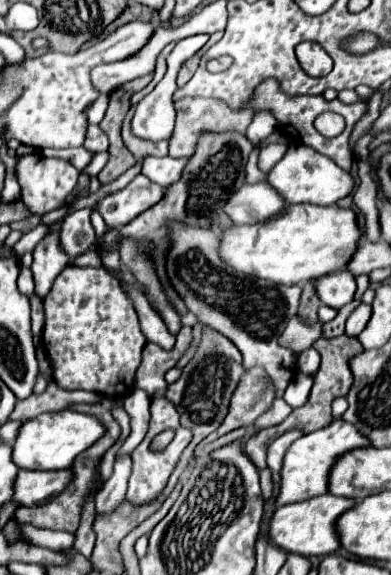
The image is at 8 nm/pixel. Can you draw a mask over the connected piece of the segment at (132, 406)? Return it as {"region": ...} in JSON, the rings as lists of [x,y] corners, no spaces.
{"region":[[[134,388],[132,394],[126,396],[124,406],[126,406],[126,412],[130,414],[132,432],[130,432],[128,440],[124,442],[124,446],[120,448],[118,454],[130,454],[146,436],[148,420],[150,420],[150,402],[152,402],[152,398],[140,388]]]}

